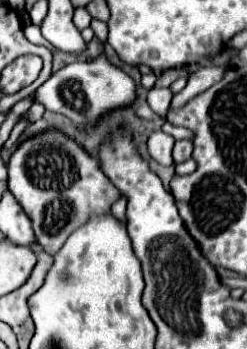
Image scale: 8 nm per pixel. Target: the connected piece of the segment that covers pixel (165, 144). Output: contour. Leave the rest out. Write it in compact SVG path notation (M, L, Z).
M156 131L150 135L148 139L148 151L150 151L150 157L156 159L158 163L166 165L166 167L172 167L176 165L170 151L172 151L172 145L174 145L174 137L162 133L162 131Z

